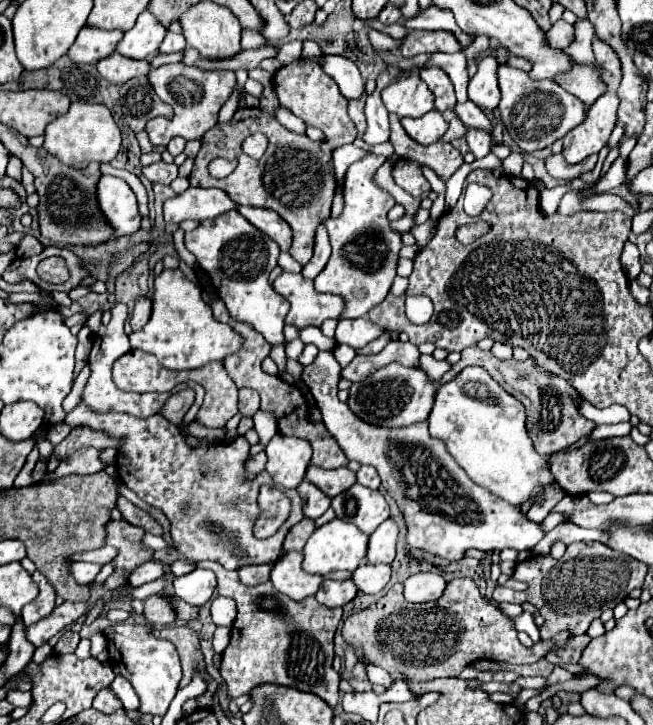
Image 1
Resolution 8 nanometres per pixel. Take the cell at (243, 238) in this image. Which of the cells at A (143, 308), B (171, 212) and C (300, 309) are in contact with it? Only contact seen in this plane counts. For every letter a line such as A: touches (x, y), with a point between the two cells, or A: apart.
A: apart
B: touches (214, 217)
C: touches (286, 298)

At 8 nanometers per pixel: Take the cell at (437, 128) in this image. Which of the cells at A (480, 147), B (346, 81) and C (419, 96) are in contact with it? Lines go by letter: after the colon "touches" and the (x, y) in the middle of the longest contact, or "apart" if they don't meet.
A: apart
B: apart
C: touches (417, 116)

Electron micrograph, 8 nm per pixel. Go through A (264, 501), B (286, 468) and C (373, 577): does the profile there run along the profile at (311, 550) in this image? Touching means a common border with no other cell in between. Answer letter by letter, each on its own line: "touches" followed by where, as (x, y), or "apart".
A: apart
B: apart
C: touches (357, 566)

